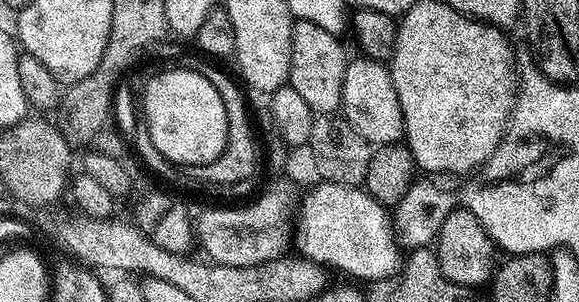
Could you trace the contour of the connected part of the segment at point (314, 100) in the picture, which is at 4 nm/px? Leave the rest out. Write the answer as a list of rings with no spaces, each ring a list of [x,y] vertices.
[[[294,21],[293,31],[291,32],[291,68],[289,69],[289,81],[288,85],[295,88],[295,92],[299,92],[299,96],[303,96],[303,100],[307,100],[307,104],[313,109],[314,115],[318,114],[332,114],[334,112],[340,111],[341,109],[341,93],[343,92],[343,72],[345,71],[345,63],[347,61],[347,53],[341,47],[342,39],[336,34],[327,32],[326,29],[321,28],[319,24],[313,24],[304,21]]]

